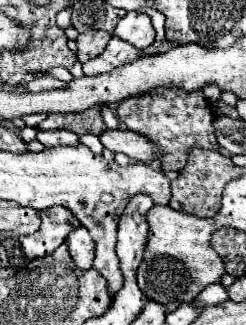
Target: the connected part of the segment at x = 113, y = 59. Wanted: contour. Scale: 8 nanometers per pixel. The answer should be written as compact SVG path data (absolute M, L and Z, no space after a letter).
M112 37L104 49L104 53L100 53L96 59L90 59L84 63L84 75L98 75L98 73L108 73L116 67L122 67L126 63L136 61L138 57L142 57L144 51L136 49L130 43L124 43L118 37Z

